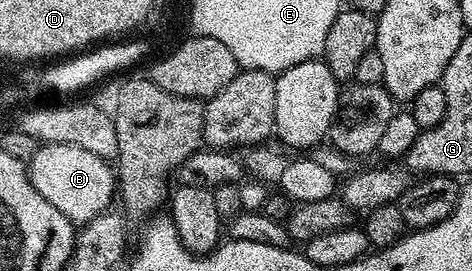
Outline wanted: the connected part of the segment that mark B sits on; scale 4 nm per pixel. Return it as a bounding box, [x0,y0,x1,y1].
[27,143,118,224]

